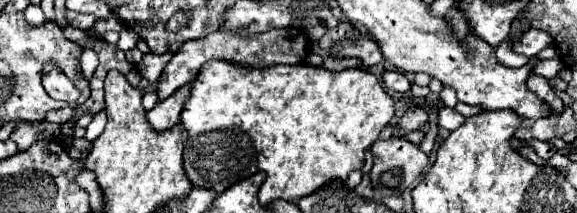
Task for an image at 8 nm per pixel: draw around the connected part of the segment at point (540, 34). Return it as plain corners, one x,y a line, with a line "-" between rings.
528,28
528,30
524,30
524,34
520,38
516,38
516,42
512,42
512,50
516,54
528,54
532,58
540,50
550,46
552,42
554,40
552,40
552,36
548,32
536,30
536,28

